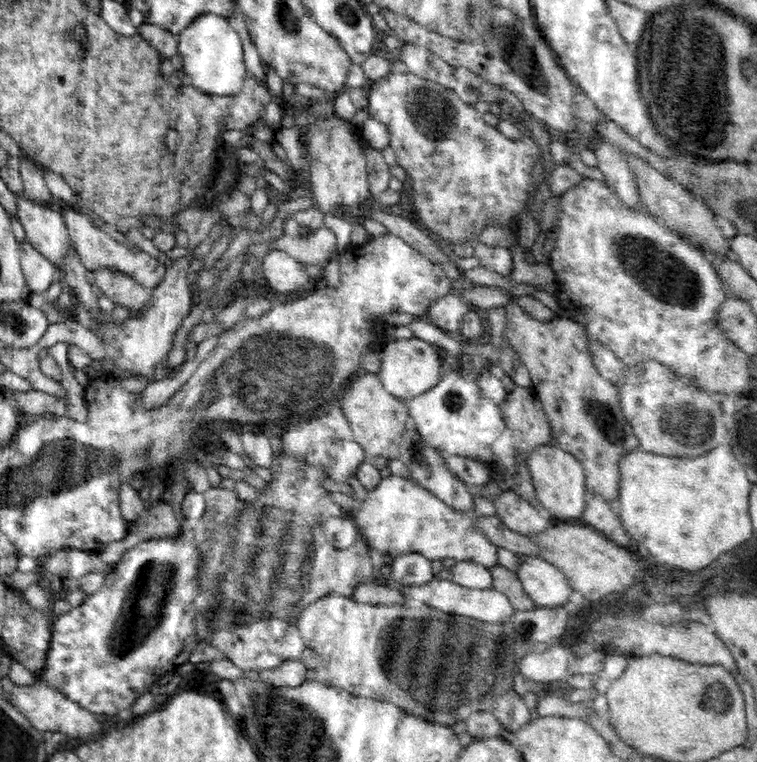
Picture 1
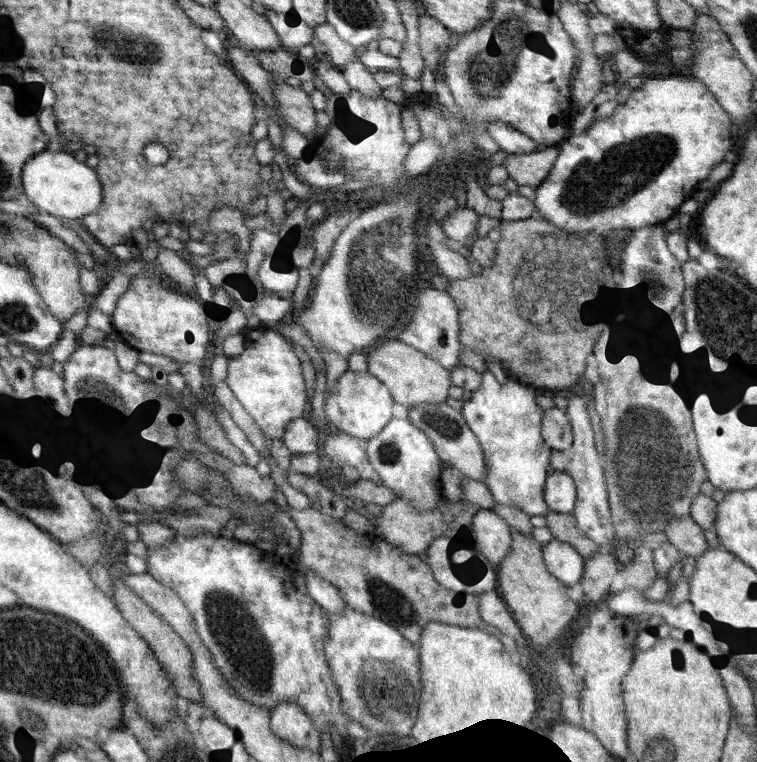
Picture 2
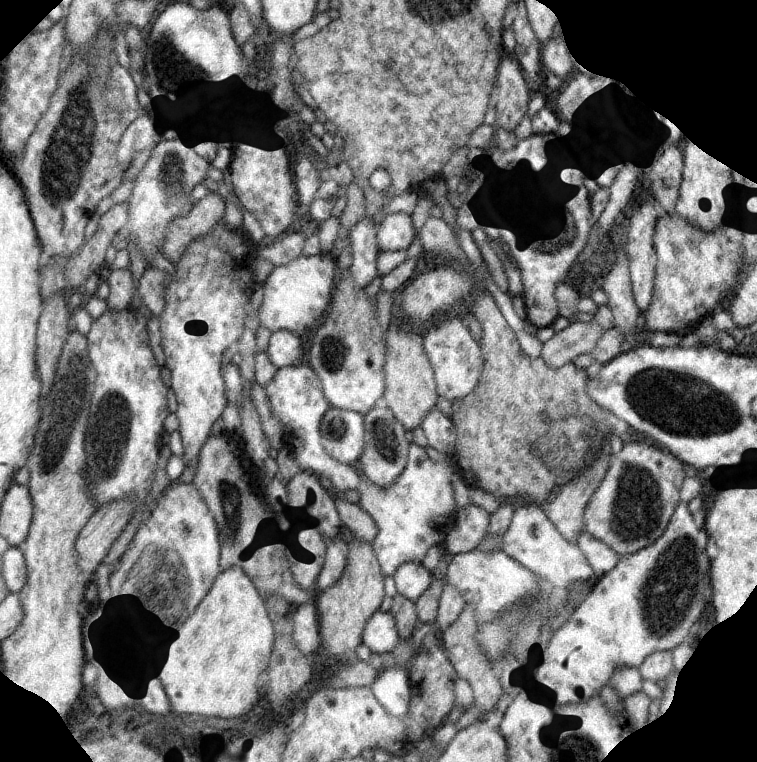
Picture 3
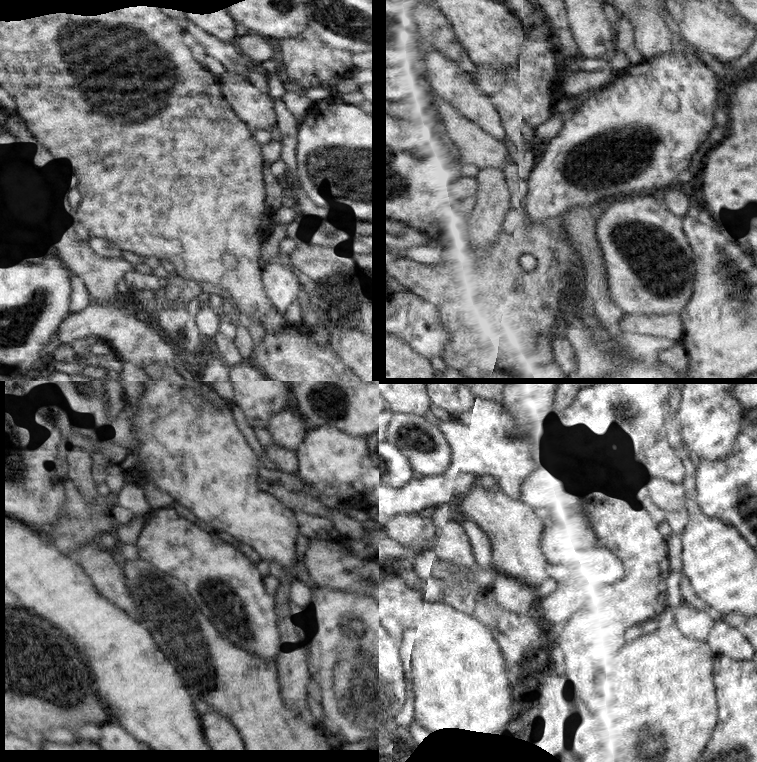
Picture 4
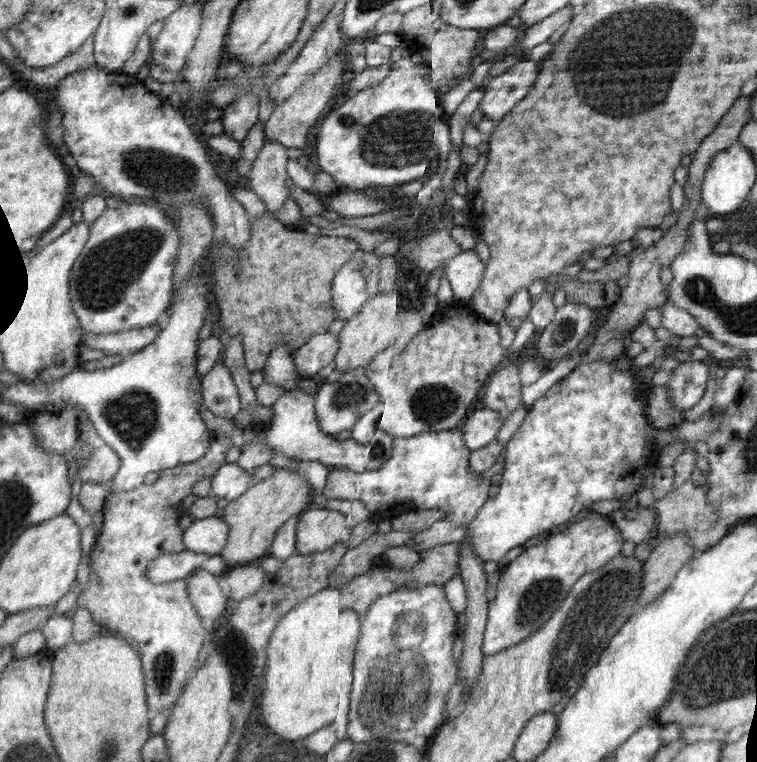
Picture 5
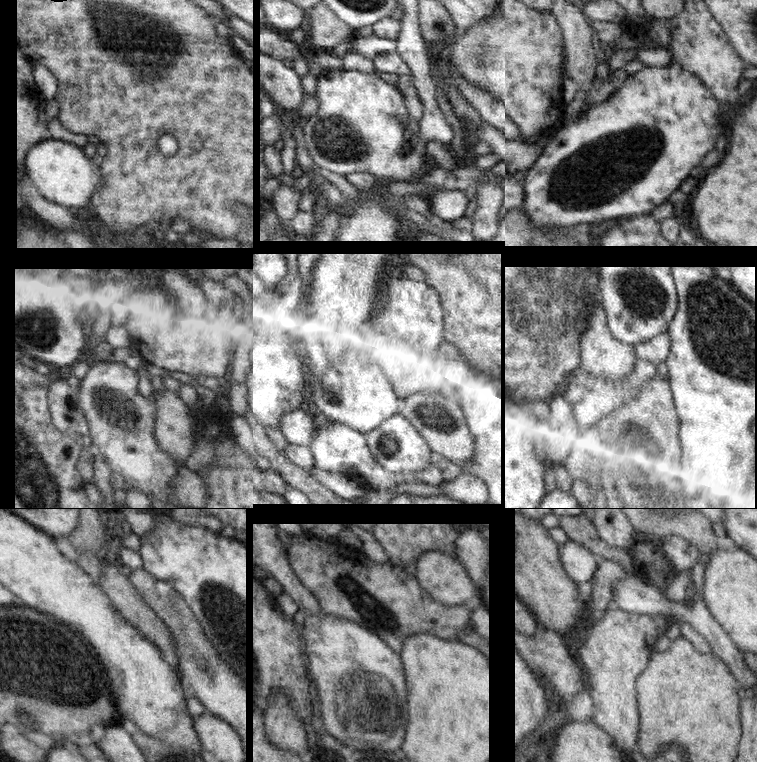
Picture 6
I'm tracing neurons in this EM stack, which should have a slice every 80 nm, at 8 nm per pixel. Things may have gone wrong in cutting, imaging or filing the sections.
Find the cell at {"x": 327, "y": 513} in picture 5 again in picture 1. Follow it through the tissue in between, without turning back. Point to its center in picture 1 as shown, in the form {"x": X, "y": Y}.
{"x": 559, "y": 482}

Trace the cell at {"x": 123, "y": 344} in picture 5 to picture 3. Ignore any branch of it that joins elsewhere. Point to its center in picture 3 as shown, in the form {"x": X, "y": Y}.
{"x": 602, "y": 559}

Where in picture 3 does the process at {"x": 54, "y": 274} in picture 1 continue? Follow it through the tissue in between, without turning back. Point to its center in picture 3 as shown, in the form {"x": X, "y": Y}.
{"x": 556, "y": 59}

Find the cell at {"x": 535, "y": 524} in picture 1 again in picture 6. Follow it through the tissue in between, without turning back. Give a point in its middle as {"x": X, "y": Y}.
{"x": 471, "y": 549}

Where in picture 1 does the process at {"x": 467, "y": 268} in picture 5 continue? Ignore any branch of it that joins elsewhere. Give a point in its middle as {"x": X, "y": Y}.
{"x": 286, "y": 276}

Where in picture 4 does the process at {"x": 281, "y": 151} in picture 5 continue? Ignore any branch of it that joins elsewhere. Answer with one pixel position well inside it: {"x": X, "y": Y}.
{"x": 493, "y": 194}

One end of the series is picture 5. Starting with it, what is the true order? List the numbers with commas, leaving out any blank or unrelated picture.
5, 4, 3, 6, 2, 1

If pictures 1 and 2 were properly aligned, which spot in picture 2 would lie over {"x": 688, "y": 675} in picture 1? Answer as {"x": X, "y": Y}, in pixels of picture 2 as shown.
{"x": 643, "y": 717}

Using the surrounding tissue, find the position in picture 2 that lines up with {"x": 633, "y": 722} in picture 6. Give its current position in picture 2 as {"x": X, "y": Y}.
{"x": 617, "y": 719}

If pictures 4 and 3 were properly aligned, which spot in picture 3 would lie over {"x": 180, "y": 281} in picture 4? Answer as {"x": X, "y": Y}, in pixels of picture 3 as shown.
{"x": 331, "y": 160}

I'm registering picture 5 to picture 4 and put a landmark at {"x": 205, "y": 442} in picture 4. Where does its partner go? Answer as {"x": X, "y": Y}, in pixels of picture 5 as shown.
{"x": 553, "y": 446}

